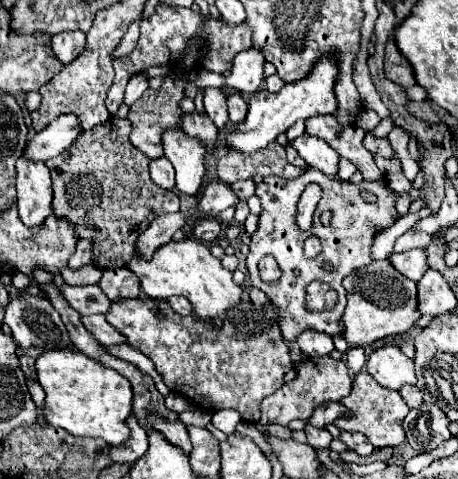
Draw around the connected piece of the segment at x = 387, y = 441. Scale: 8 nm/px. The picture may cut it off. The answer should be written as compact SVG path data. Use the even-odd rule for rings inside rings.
M365 370L355 374L353 380L353 390L349 396L345 396L341 400L341 404L349 410L349 416L339 416L339 420L335 420L335 426L339 430L347 430L347 432L361 432L367 436L367 440L375 446L375 448L395 448L401 446L405 442L405 430L403 430L403 420L409 412L407 404L403 404L403 398L399 396L397 390L389 390L383 388L381 384L375 382L373 376L369 376Z

